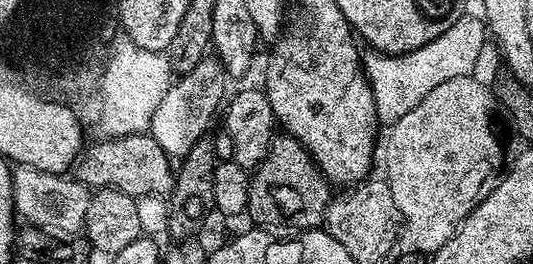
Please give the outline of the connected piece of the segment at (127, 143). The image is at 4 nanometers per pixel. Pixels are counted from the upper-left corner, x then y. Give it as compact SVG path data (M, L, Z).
M145 134L131 136L112 136L99 139L99 144L83 147L73 169L74 179L84 182L91 190L115 188L135 198L156 195L165 197L174 188L175 169L171 157L154 141L154 137Z

